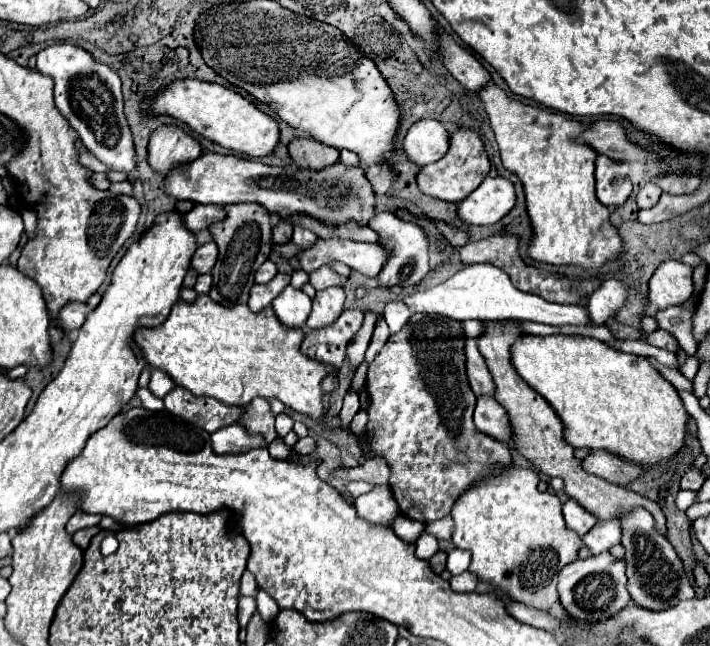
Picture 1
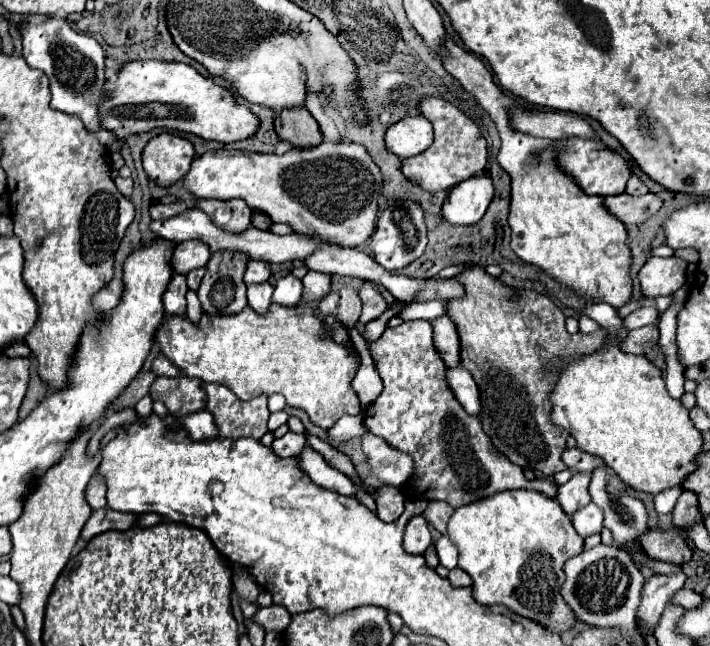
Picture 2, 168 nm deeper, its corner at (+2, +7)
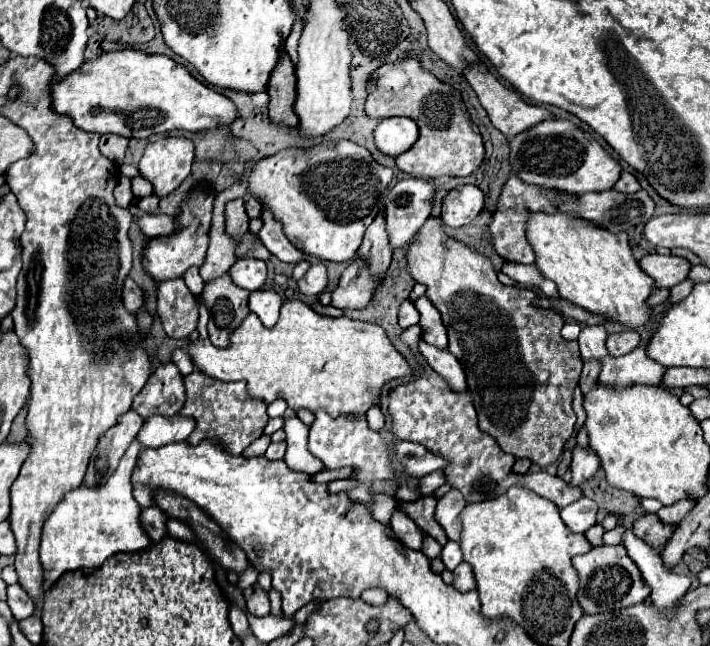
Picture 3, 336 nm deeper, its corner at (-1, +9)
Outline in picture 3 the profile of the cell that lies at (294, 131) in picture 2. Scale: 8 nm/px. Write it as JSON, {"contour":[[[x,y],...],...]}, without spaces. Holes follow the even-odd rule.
{"contour":[[[281,50],[279,54],[279,66],[275,66],[275,70],[271,72],[271,78],[267,82],[267,94],[271,96],[269,100],[269,118],[275,122],[275,124],[283,124],[287,128],[293,128],[297,126],[297,116],[293,112],[293,102],[295,102],[295,66],[289,58],[289,54],[285,50]]]}

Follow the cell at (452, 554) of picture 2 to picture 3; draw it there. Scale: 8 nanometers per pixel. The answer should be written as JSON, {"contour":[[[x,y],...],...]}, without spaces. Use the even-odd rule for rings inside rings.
{"contour":[[[449,540],[447,546],[445,546],[443,552],[441,552],[441,560],[443,560],[443,564],[445,564],[447,570],[455,570],[455,568],[463,562],[463,552],[461,552],[459,544]]]}

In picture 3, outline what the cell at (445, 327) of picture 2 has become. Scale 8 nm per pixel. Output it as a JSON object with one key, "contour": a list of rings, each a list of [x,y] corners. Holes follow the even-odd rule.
{"contour":[[[421,296],[413,304],[415,304],[415,308],[421,314],[419,326],[423,330],[423,340],[429,342],[429,344],[433,344],[433,346],[437,346],[437,348],[447,348],[447,330],[445,330],[443,322],[441,322],[439,312],[429,302],[429,298]]]}

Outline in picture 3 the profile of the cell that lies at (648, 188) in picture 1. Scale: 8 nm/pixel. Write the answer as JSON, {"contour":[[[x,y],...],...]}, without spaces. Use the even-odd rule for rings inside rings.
{"contour":[[[623,172],[621,174],[621,178],[615,182],[615,186],[613,186],[613,190],[617,190],[617,192],[637,192],[641,186],[639,186],[639,182],[635,180],[635,176],[633,174],[629,174],[629,172]]]}

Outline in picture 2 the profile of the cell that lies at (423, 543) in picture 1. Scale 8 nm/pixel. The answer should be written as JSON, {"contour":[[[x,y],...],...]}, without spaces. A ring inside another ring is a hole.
{"contour":[[[414,516],[406,526],[404,550],[408,554],[424,554],[430,544],[432,544],[432,536],[428,530],[428,522],[422,516]]]}

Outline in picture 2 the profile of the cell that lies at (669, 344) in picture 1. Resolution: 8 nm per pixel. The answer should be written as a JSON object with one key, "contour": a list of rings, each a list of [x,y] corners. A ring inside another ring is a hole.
{"contour":[[[642,326],[642,328],[630,330],[626,342],[620,348],[630,354],[642,354],[644,348],[648,348],[648,344],[658,344],[658,338],[660,338],[658,326]]]}

